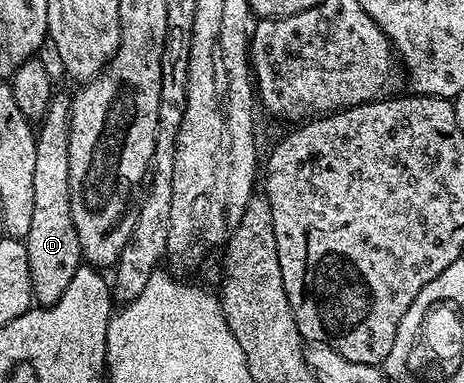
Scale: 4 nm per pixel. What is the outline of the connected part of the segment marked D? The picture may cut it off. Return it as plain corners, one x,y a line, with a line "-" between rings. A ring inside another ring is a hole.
55,92
36,129
36,171
32,178
32,227
24,238
28,267
32,275
34,301
39,306
55,305
68,291
72,275
84,264
76,223
72,223
72,203
68,187
68,139
70,138
69,96

